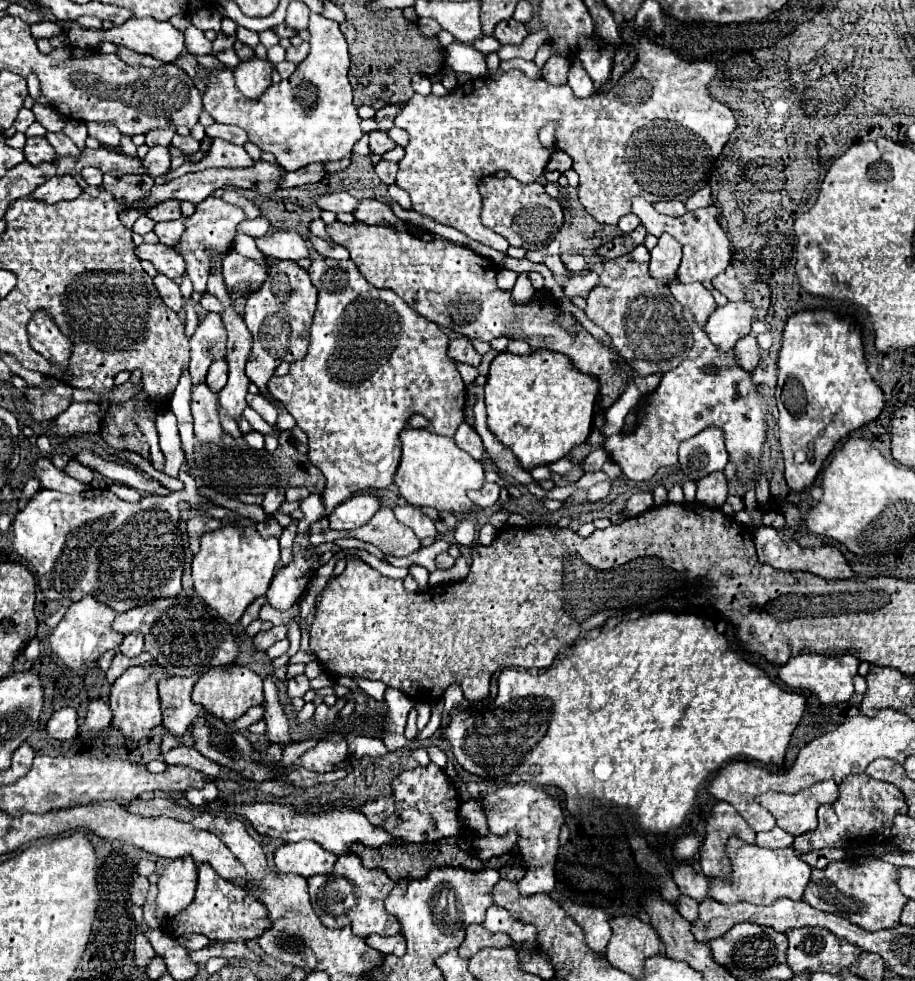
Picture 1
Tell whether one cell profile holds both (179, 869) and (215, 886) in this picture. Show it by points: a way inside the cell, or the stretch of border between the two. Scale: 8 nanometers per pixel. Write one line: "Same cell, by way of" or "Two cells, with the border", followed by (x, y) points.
Two cells, with the border (163, 928), (168, 919), (175, 918), (180, 912), (187, 910), (194, 901), (197, 888), (197, 865)

